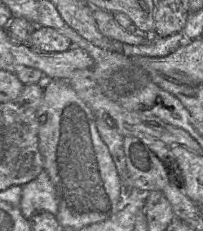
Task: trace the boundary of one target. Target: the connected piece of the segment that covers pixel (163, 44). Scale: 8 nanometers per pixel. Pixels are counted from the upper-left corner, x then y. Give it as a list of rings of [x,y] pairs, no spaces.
[[[182,31],[164,38],[156,37],[154,35],[147,35],[147,38],[148,42],[146,44],[136,46],[117,44],[113,50],[115,52],[121,52],[129,58],[140,56],[160,58],[173,53],[184,39]]]

